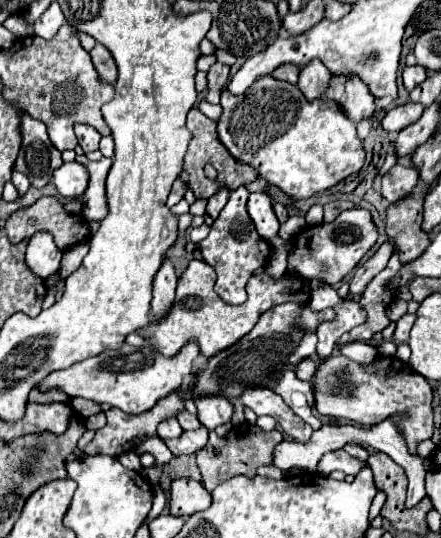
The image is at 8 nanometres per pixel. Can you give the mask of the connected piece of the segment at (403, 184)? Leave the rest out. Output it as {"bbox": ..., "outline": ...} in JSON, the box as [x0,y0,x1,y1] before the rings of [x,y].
{"bbox":[382,166,418,202],"outline":[[[392,166],[384,176],[382,176],[382,198],[388,202],[400,200],[400,196],[406,196],[412,192],[412,188],[418,184],[416,170],[412,166]]]}

